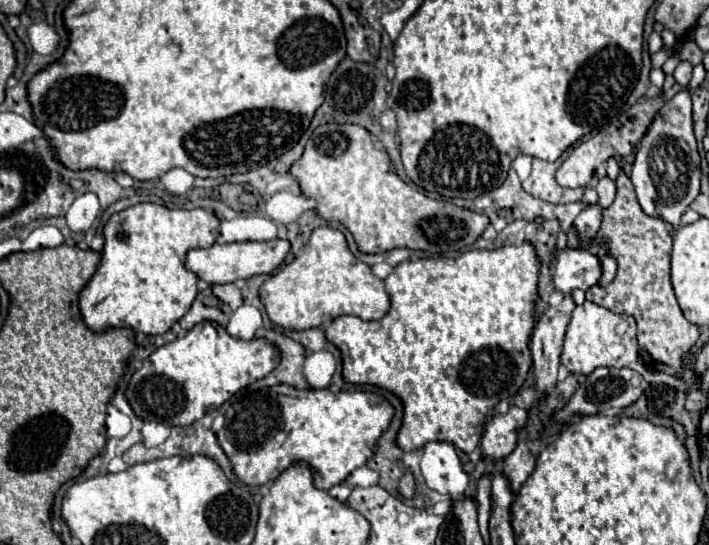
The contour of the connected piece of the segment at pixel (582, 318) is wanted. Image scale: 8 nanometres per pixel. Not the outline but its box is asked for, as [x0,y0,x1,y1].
[560,300,686,391]

